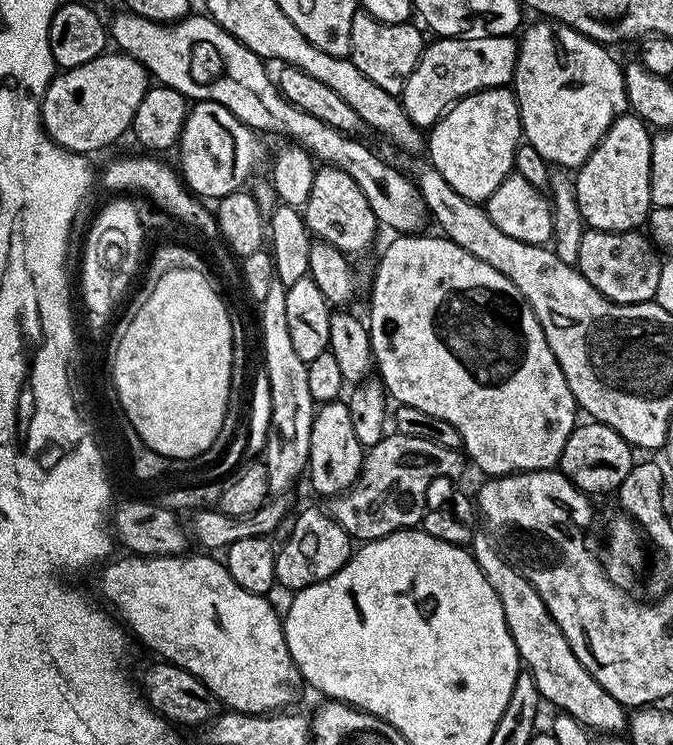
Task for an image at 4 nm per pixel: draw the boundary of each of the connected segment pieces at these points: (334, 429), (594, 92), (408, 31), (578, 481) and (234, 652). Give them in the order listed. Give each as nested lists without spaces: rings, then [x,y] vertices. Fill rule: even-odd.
[[[339,399],[319,405],[312,418],[310,454],[306,469],[306,480],[312,483],[313,490],[323,498],[343,495],[359,479],[365,453],[365,445],[360,444],[354,434],[354,422],[350,422],[347,403]]]
[[[547,18],[537,21],[537,24],[523,29],[524,37],[519,37],[516,53],[514,91],[516,105],[520,108],[522,136],[549,165],[561,164],[564,168],[575,170],[586,162],[586,158],[590,158],[612,121],[628,108],[624,74],[621,65],[616,65],[615,58],[608,53],[611,51],[605,45],[596,43],[565,24]]]
[[[363,10],[356,12],[354,26],[350,26],[350,46],[352,47],[350,59],[354,62],[354,66],[358,66],[358,70],[362,70],[362,74],[366,74],[366,78],[370,78],[370,82],[378,82],[378,86],[382,86],[382,90],[397,94],[403,93],[406,82],[416,69],[416,64],[426,47],[425,33],[419,27],[416,29],[414,25],[415,23],[412,22],[407,24],[378,22],[378,18],[374,18],[369,12]]]
[[[595,422],[587,423],[577,423],[572,429],[570,438],[566,438],[566,446],[560,455],[558,470],[585,494],[615,493],[622,486],[626,474],[630,474],[634,463],[632,457],[634,449],[626,442],[626,438],[622,438],[622,434],[618,434],[610,426]]]
[[[124,554],[121,560],[113,559],[99,569],[100,592],[110,603],[116,604],[119,619],[135,639],[137,636],[150,651],[157,652],[161,661],[177,664],[197,676],[225,709],[263,714],[291,709],[291,704],[300,696],[302,677],[286,646],[282,617],[271,608],[266,596],[242,590],[242,586],[230,578],[223,563],[212,557],[215,555],[188,555]]]

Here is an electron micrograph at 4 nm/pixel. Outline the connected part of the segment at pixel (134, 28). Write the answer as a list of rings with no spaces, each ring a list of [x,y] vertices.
[[[127,10],[121,11],[121,13],[121,16],[113,18],[112,24],[110,20],[111,43],[124,55],[139,62],[148,71],[149,77],[156,79],[157,76],[160,79],[157,81],[163,87],[178,90],[178,94],[188,97],[189,101],[218,102],[222,106],[226,106],[226,110],[230,110],[230,114],[234,114],[243,124],[257,133],[277,132],[280,136],[288,136],[284,138],[306,149],[321,165],[337,168],[350,174],[350,178],[354,178],[354,182],[358,182],[358,190],[362,190],[362,194],[366,194],[366,202],[370,202],[370,210],[374,210],[377,225],[384,227],[385,224],[386,227],[393,228],[393,233],[396,234],[416,234],[423,229],[420,227],[424,224],[424,216],[426,220],[426,209],[419,190],[412,183],[411,175],[404,173],[403,176],[394,165],[387,164],[378,153],[371,152],[362,141],[356,140],[360,138],[355,135],[334,130],[334,126],[326,126],[326,122],[318,122],[318,118],[314,118],[314,114],[306,114],[302,110],[298,110],[298,106],[289,104],[287,98],[281,94],[273,73],[271,76],[264,69],[267,68],[265,61],[261,60],[258,54],[251,52],[242,42],[238,42],[238,38],[234,38],[229,32],[222,30],[222,26],[215,24],[211,16],[189,14],[182,20],[161,22],[142,18]]]

